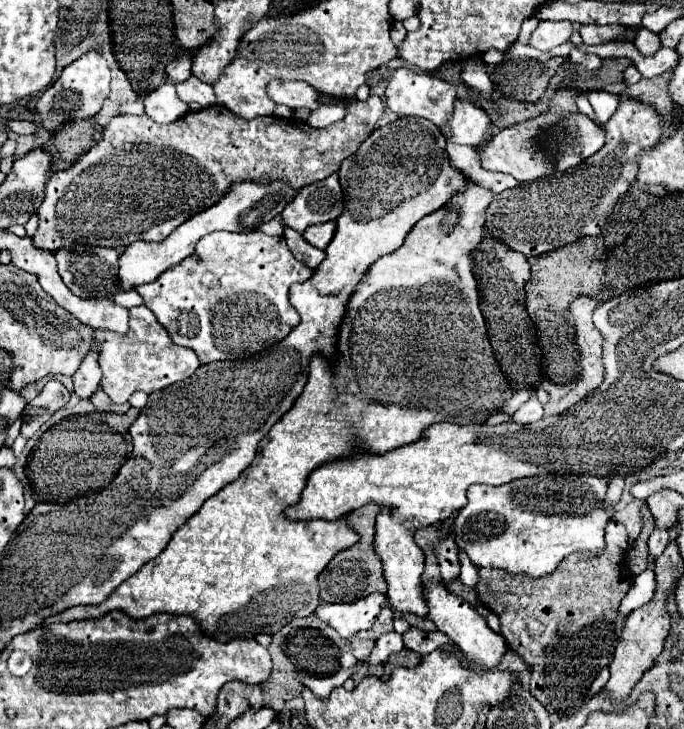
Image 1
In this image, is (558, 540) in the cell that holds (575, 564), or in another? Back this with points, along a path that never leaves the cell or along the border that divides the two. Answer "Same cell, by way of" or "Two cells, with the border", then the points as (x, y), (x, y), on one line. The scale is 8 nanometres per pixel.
Two cells, with the border (537, 579), (552, 574), (571, 554), (582, 553), (582, 555), (587, 556), (602, 554), (606, 548), (605, 537)

